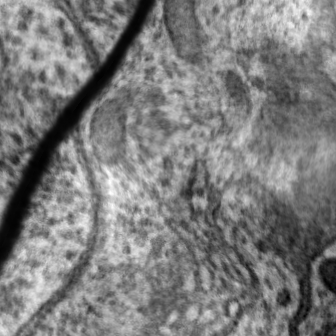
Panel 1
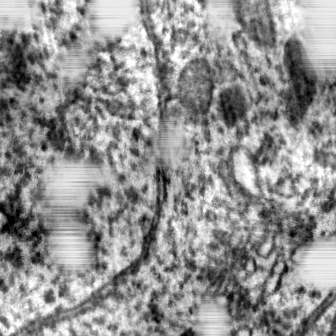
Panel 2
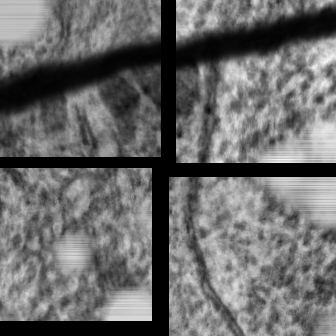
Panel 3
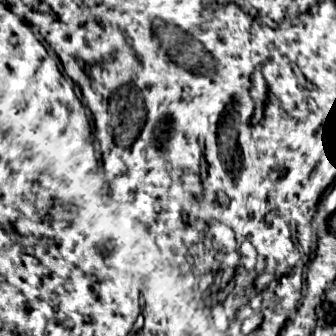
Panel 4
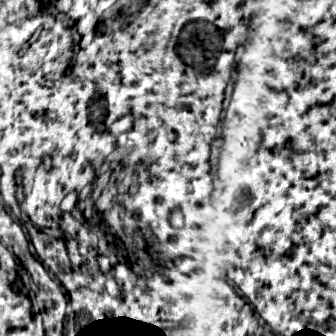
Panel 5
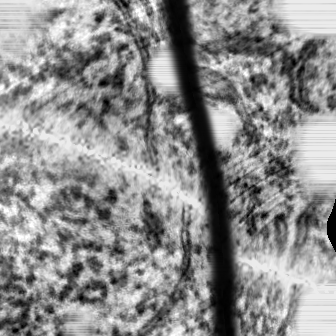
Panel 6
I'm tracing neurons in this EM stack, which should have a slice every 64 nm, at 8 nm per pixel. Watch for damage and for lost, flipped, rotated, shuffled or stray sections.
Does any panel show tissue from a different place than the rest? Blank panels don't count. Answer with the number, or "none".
none

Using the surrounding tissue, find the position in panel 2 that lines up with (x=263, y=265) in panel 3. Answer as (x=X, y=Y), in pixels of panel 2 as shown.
(x=91, y=216)

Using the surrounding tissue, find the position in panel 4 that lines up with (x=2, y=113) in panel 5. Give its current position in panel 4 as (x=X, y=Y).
(x=322, y=165)

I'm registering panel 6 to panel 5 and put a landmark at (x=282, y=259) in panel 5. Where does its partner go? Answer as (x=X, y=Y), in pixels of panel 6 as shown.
(x=102, y=290)

